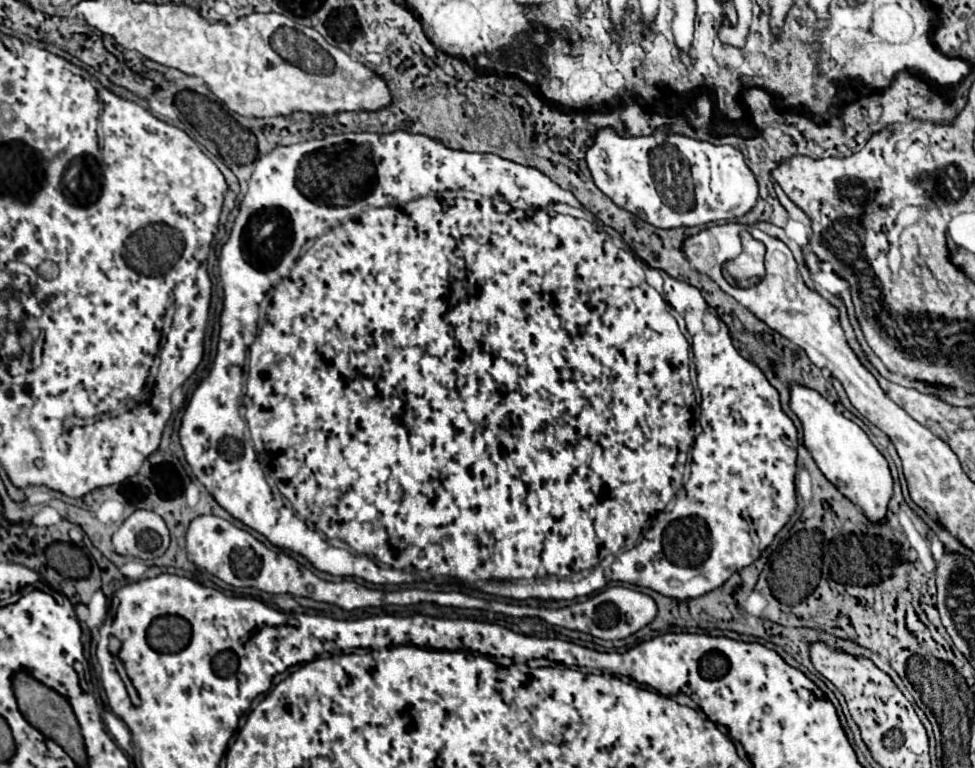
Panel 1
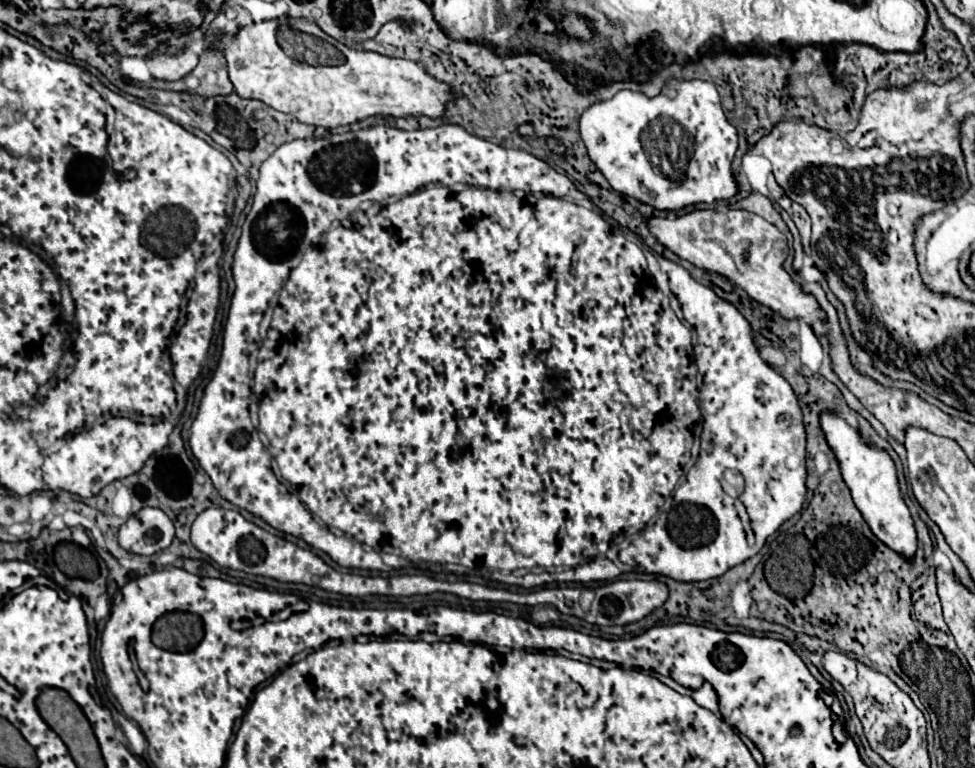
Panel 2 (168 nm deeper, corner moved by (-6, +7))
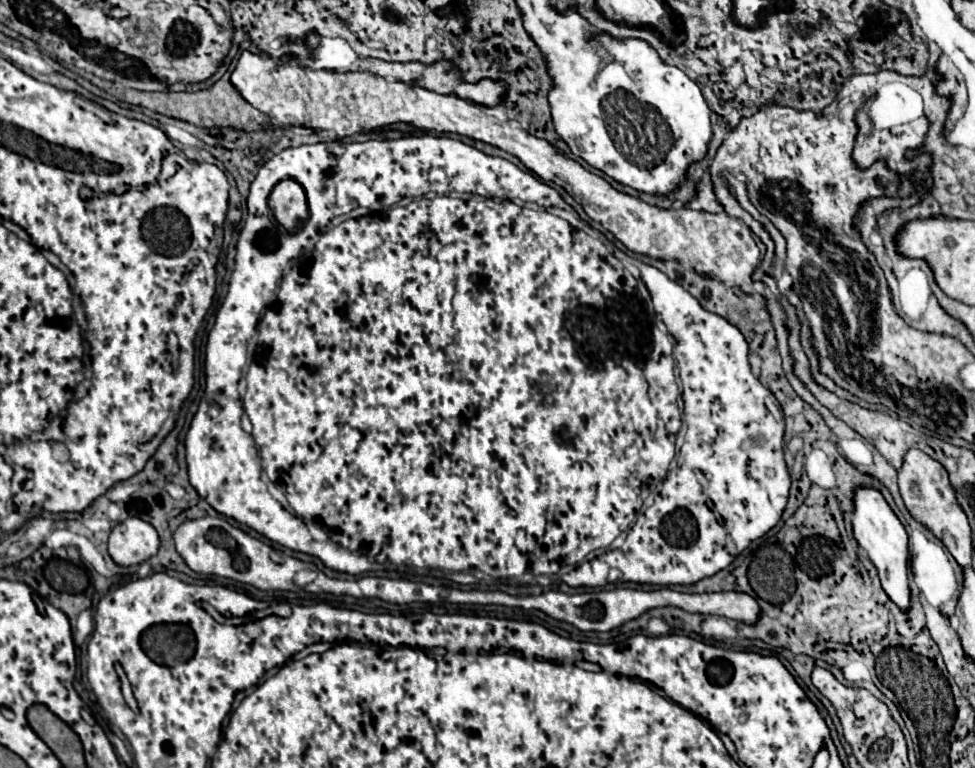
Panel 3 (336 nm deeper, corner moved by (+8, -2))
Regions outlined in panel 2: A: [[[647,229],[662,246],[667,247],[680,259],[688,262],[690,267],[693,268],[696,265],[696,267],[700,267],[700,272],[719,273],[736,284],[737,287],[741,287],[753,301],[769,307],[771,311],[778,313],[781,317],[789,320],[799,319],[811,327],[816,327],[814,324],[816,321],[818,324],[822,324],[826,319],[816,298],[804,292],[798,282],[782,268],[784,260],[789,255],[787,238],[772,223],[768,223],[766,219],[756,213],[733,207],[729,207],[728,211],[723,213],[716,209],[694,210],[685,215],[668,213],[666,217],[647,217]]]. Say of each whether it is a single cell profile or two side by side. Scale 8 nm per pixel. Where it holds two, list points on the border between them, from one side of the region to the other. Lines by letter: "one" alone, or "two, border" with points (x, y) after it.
A: one

